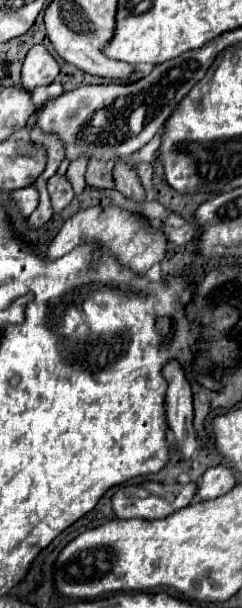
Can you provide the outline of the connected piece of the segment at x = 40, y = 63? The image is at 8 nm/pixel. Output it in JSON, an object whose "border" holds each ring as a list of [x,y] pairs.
{"border":[[[33,46],[25,58],[23,72],[21,72],[21,86],[25,90],[35,90],[41,84],[49,86],[57,74],[61,72],[57,60],[47,52],[45,46]]]}

